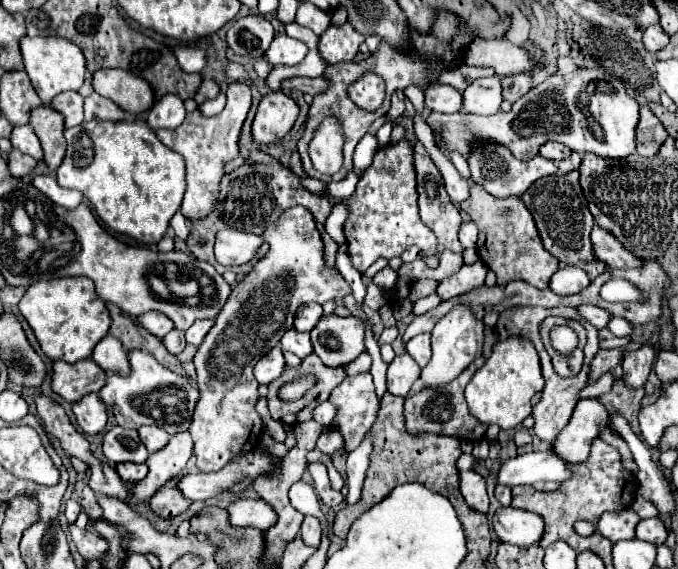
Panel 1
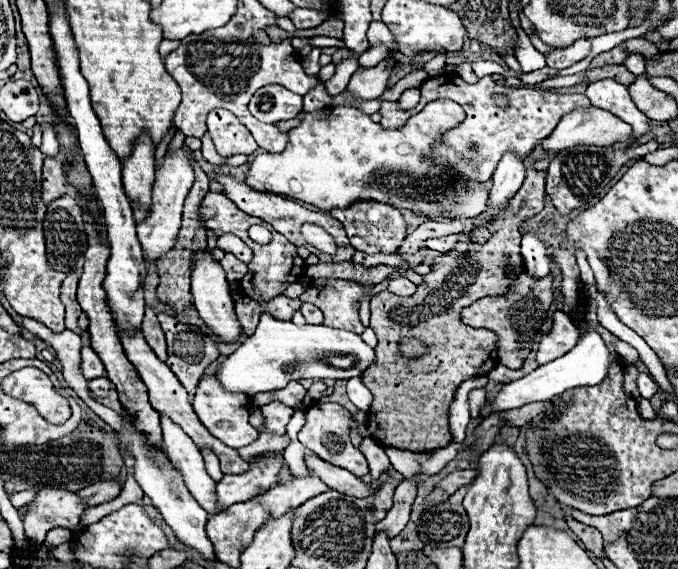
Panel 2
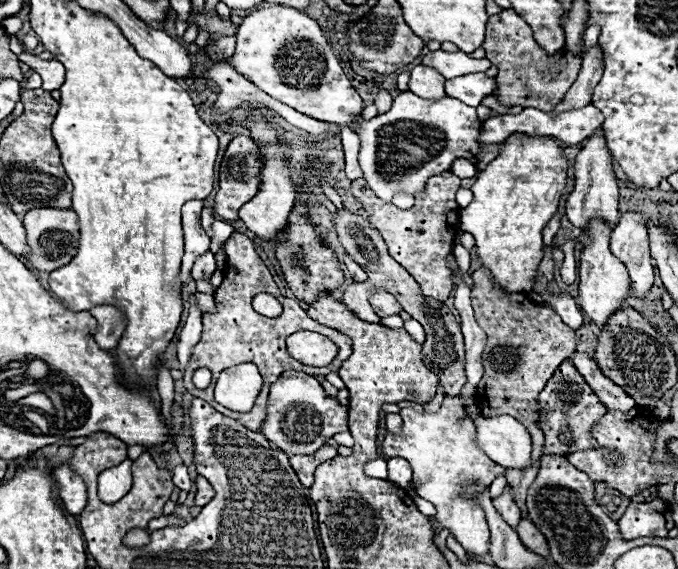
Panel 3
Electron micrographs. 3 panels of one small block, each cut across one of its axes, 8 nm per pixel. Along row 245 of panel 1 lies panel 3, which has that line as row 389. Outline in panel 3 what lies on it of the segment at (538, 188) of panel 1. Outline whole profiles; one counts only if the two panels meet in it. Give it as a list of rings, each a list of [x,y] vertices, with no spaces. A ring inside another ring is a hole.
[[[564,360],[564,364],[560,364],[560,368],[554,372],[554,376],[548,380],[544,390],[540,392],[538,410],[540,410],[538,426],[546,436],[542,452],[558,454],[558,456],[568,456],[578,450],[594,448],[592,428],[598,424],[598,420],[606,412],[606,408],[600,404],[598,396],[584,382],[584,378],[578,374],[578,370],[574,368],[574,364],[570,360]]]

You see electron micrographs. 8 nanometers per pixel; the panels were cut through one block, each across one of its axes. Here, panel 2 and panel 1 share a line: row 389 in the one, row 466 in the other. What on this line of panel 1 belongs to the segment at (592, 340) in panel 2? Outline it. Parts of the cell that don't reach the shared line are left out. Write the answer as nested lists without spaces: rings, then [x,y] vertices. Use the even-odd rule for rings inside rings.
[[[552,448],[544,452],[520,454],[504,462],[496,474],[500,484],[534,484],[534,482],[566,482],[572,478],[570,462],[564,462],[556,456]]]

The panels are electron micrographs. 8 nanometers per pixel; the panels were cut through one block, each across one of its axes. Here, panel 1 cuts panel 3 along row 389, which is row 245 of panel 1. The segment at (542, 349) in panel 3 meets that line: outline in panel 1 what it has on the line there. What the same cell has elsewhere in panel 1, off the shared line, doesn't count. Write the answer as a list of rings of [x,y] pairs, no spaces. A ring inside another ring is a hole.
[[[474,184],[470,198],[460,206],[480,230],[476,250],[480,260],[496,272],[498,286],[506,286],[514,280],[524,280],[536,288],[548,288],[552,274],[558,270],[558,260],[548,254],[548,250],[544,250],[534,218],[526,210],[524,202],[520,202],[520,198],[492,198],[492,194],[488,194],[482,186]]]

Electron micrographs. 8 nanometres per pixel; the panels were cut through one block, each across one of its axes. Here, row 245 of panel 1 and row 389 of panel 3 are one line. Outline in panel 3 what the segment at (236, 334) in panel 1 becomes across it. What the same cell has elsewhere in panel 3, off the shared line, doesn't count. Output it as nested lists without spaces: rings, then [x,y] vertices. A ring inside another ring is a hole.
[[[288,370],[270,388],[268,418],[262,434],[286,454],[316,452],[316,448],[322,448],[328,438],[344,432],[344,420],[348,420],[348,408],[328,398],[314,376]]]

